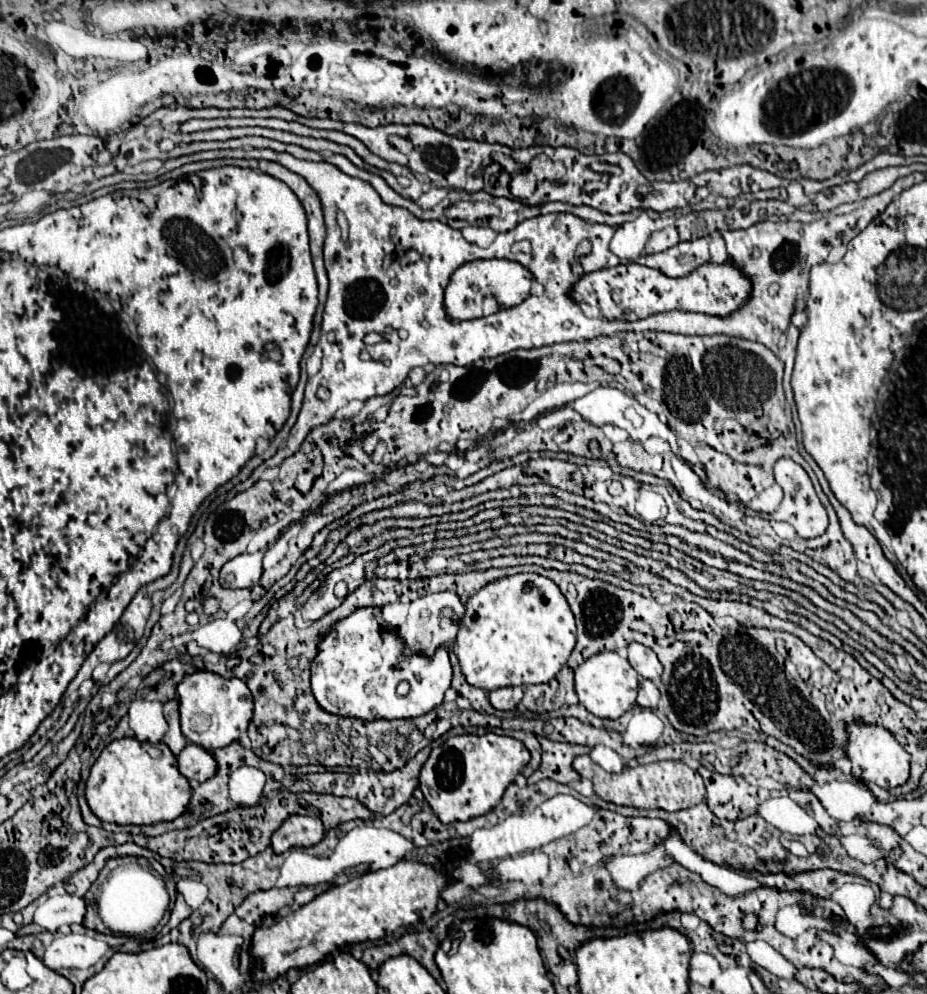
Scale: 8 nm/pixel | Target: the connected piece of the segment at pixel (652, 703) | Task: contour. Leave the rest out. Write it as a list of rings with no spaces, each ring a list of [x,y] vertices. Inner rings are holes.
[[[641,678],[639,680],[639,696],[637,696],[637,704],[643,706],[643,708],[655,708],[659,702],[659,690],[657,686],[647,680],[647,678]]]

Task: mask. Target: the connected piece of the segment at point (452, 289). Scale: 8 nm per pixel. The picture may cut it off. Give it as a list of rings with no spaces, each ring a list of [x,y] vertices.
[[[473,260],[457,268],[445,288],[445,312],[449,320],[475,320],[501,308],[521,304],[529,296],[533,276],[527,268],[511,260]]]

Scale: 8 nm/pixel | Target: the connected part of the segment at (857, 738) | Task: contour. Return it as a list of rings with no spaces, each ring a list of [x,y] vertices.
[[[853,722],[847,724],[847,758],[853,764],[853,776],[873,782],[881,788],[893,788],[901,786],[909,778],[909,754],[903,750],[903,746],[895,740],[895,736],[885,730],[883,726],[877,724],[867,724],[867,722]]]

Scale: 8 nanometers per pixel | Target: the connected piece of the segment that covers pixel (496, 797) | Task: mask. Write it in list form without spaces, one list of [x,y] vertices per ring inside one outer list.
[[[491,732],[483,734],[483,736],[475,736],[475,734],[451,736],[441,746],[431,750],[431,754],[425,760],[421,774],[419,774],[419,788],[421,788],[427,804],[431,806],[433,814],[443,824],[463,822],[463,820],[487,814],[491,808],[495,808],[499,804],[505,788],[513,782],[515,774],[519,774],[523,770],[523,766],[529,762],[529,758],[531,758],[529,750],[511,736],[499,736],[499,734],[491,734]]]

